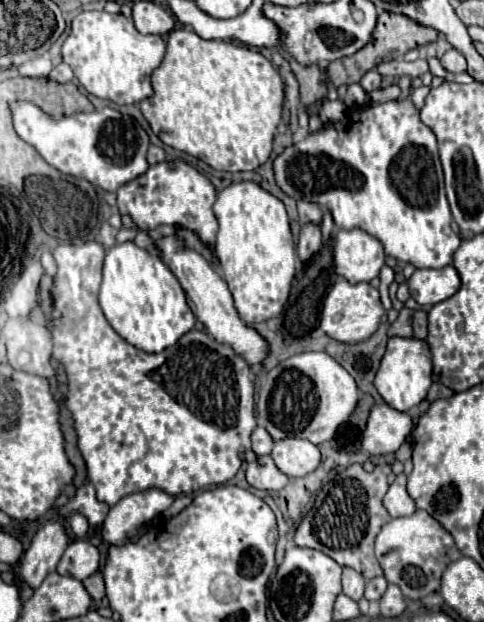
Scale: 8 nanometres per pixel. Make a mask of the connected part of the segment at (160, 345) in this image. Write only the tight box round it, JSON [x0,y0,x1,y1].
[100,242,194,352]

